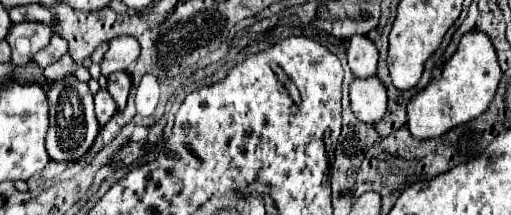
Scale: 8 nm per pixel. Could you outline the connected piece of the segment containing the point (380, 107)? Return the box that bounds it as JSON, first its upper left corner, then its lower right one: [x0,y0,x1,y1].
[350,76,386,126]

